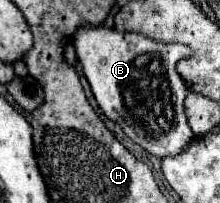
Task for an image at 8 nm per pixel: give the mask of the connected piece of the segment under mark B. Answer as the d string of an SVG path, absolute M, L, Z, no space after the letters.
M79 26L73 40L77 58L83 66L83 74L91 84L91 90L95 94L95 100L103 114L111 118L113 122L123 126L123 132L137 144L141 144L147 152L153 156L165 158L165 156L177 156L193 138L193 132L189 130L189 124L185 122L183 112L183 100L187 96L187 86L183 78L177 74L175 64L189 56L189 48L181 46L177 42L157 42L145 34L137 32L117 32L113 28L103 26Z

